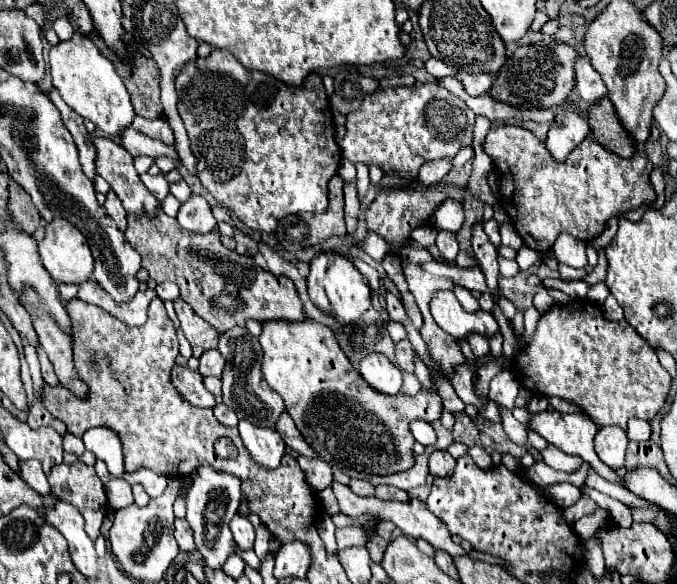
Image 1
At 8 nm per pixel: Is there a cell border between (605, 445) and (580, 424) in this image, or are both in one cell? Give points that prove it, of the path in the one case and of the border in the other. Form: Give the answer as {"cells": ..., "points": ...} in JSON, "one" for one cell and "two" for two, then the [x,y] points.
{"cells":"two","points":[[598,430],[593,441],[598,458],[600,458],[600,460],[606,466],[612,468],[612,470],[619,471]]}

